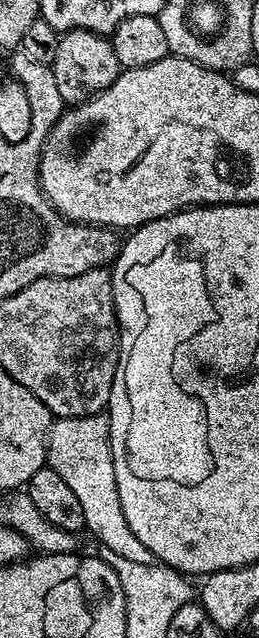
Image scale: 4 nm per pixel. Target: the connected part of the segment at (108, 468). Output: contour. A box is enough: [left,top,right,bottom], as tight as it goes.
[46,413,154,564]

